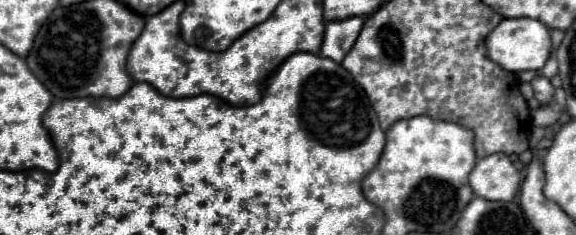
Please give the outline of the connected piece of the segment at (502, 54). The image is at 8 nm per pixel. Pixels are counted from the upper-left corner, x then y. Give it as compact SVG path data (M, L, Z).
M508 18L502 20L488 36L486 36L486 56L500 64L508 72L522 72L522 70L542 70L544 62L550 56L552 42L550 42L550 30L540 24L538 20L528 18Z

